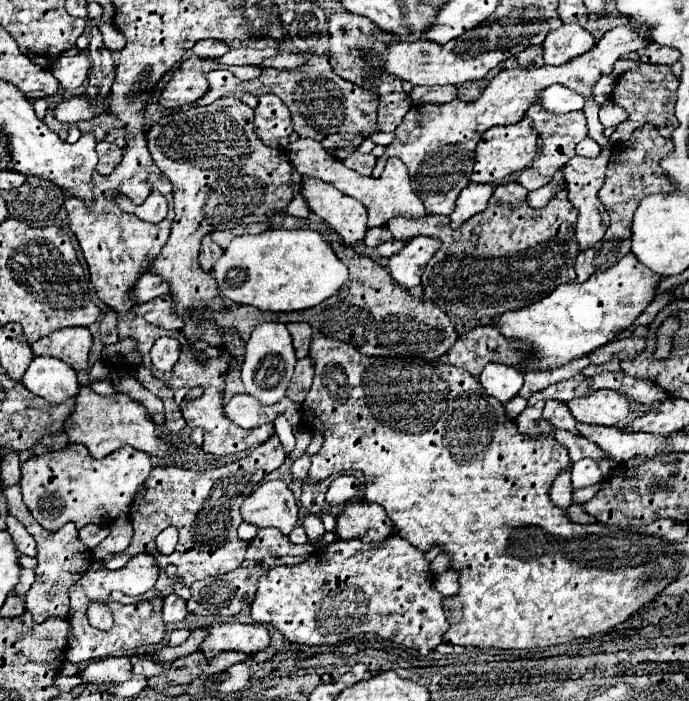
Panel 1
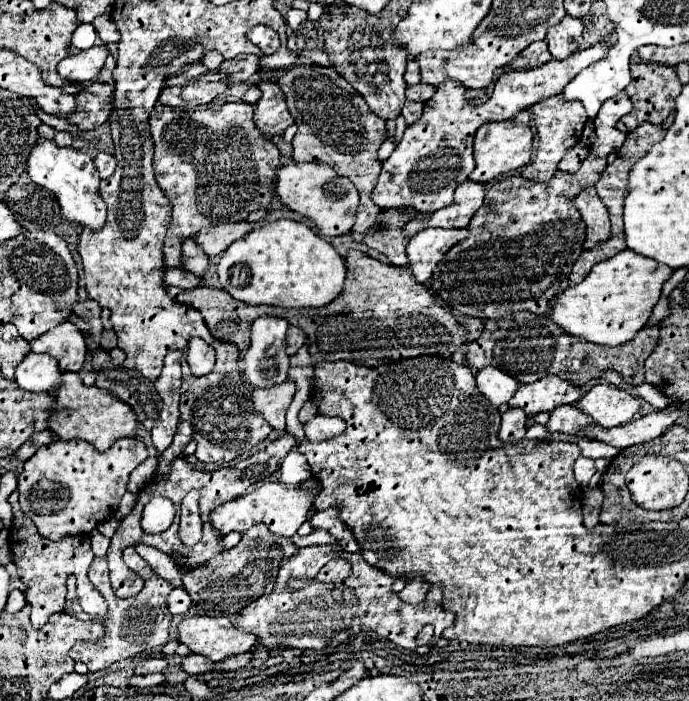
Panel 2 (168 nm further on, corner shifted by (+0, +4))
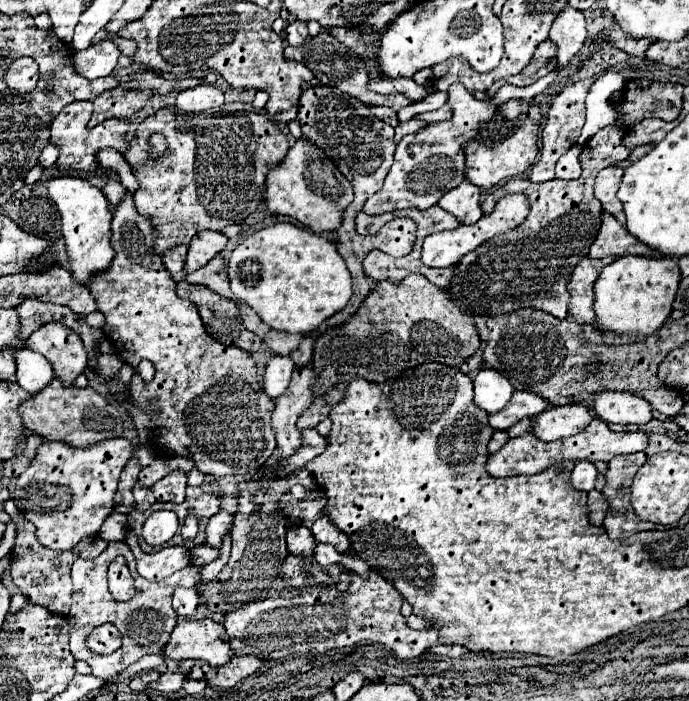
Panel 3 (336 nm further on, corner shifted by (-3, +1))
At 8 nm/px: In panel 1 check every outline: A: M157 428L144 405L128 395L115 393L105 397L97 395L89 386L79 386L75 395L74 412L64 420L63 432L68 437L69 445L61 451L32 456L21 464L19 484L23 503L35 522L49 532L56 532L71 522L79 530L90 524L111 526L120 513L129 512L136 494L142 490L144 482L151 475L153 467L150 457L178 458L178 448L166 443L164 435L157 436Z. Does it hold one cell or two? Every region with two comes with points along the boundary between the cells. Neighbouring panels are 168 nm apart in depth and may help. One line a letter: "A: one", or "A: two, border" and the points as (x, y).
A: two, border (69, 443), (81, 444), (95, 458), (102, 458), (125, 445), (151, 455)

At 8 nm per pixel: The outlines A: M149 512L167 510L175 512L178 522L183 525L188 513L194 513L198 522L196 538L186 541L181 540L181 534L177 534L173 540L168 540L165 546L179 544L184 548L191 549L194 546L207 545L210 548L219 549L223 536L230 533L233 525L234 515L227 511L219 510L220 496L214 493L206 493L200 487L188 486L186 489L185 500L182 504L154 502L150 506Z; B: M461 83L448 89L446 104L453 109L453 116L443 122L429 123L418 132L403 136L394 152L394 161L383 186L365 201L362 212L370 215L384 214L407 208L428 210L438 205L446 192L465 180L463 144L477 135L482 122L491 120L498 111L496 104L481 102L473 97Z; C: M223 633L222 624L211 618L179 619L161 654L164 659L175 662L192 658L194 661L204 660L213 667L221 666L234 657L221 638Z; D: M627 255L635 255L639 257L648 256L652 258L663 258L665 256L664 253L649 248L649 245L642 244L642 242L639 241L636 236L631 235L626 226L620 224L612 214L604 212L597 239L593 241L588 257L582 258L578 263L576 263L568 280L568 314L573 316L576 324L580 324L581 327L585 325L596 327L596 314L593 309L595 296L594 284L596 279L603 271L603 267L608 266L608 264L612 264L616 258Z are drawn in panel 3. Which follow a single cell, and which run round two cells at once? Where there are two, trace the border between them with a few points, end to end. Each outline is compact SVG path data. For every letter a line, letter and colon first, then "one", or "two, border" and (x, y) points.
A: two, border (218, 509), (204, 527), (205, 544)
B: one
C: one
D: two, border (588, 257), (601, 258), (612, 256), (615, 259)

